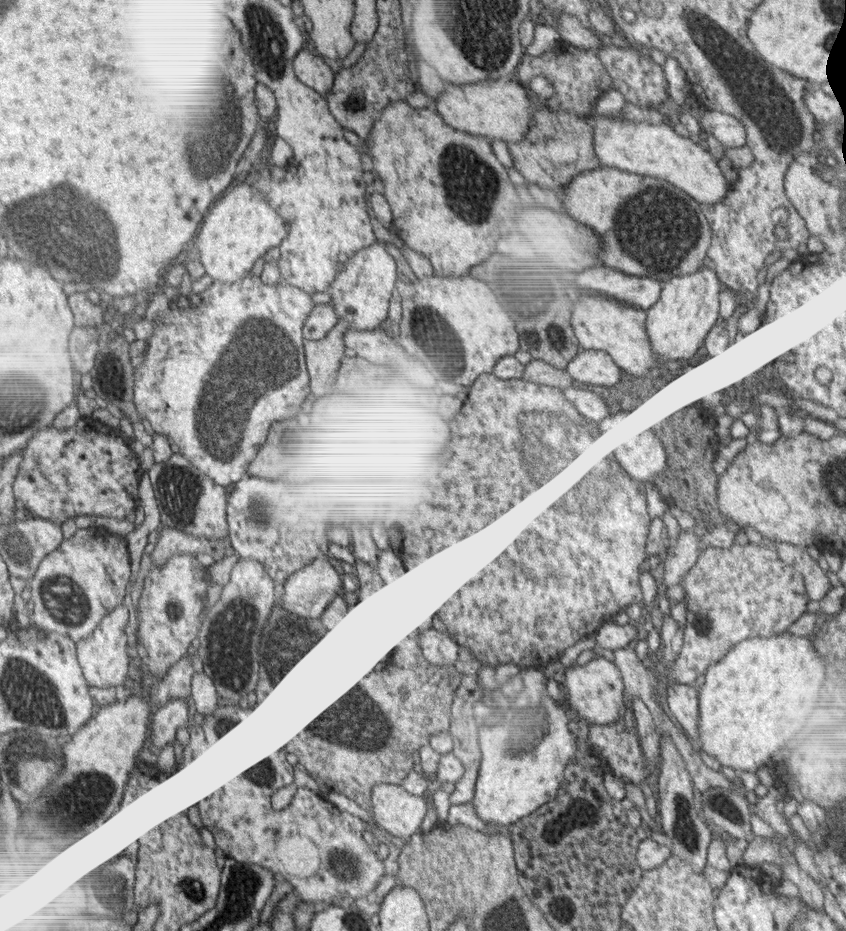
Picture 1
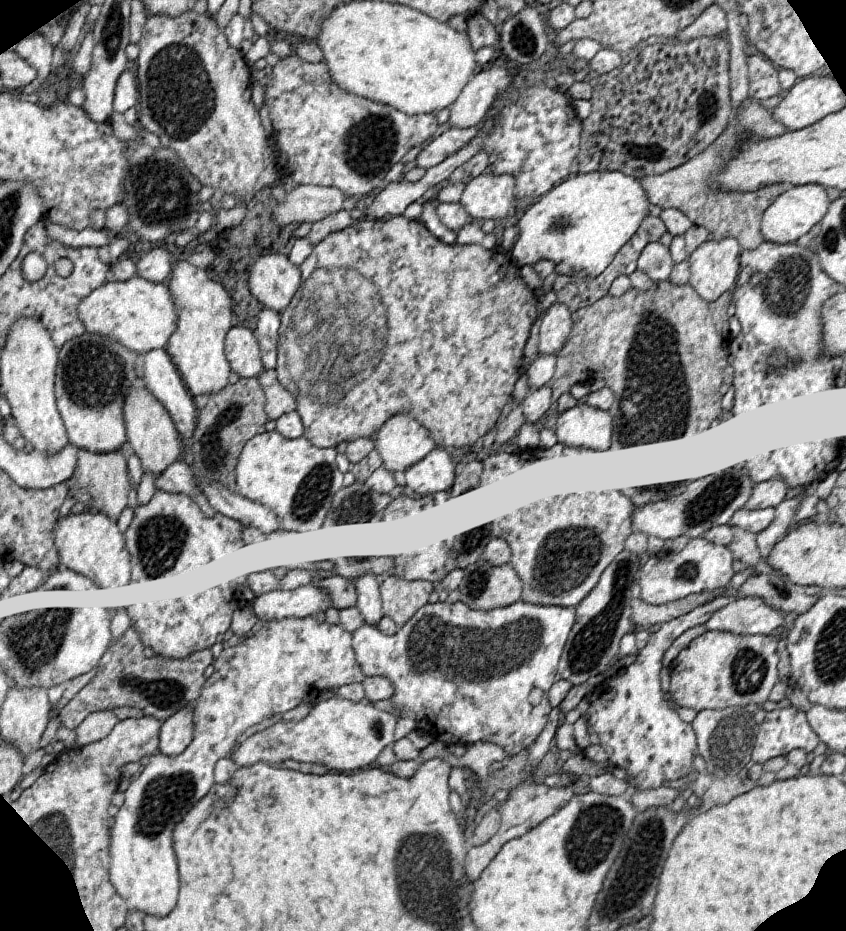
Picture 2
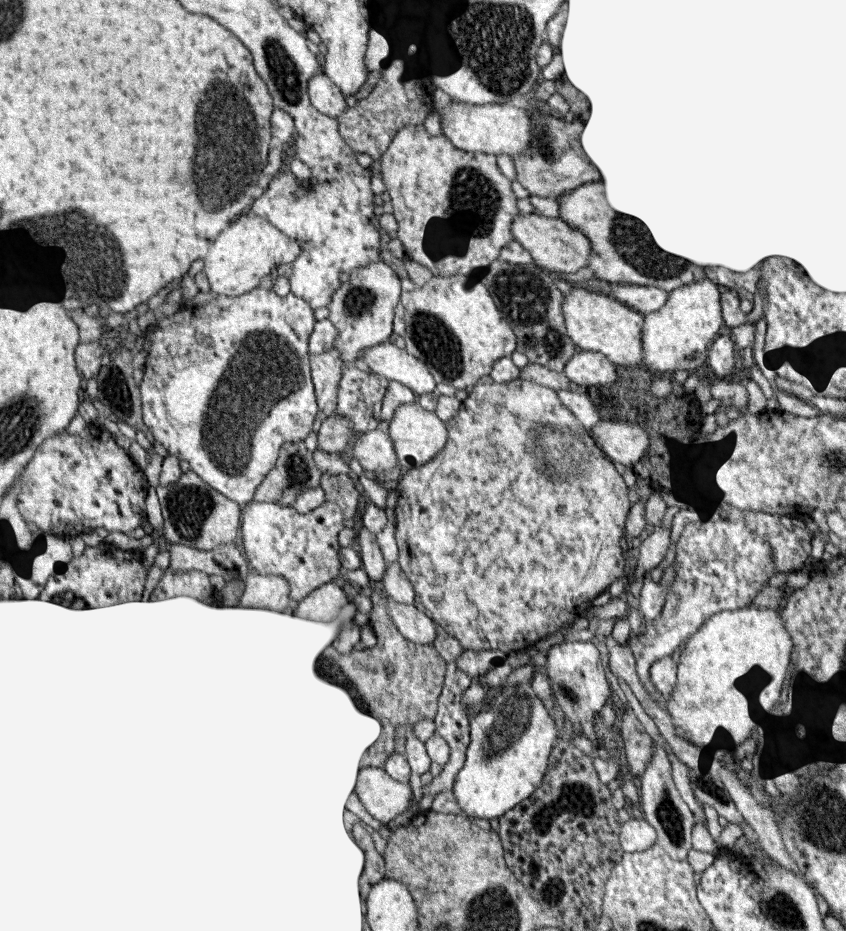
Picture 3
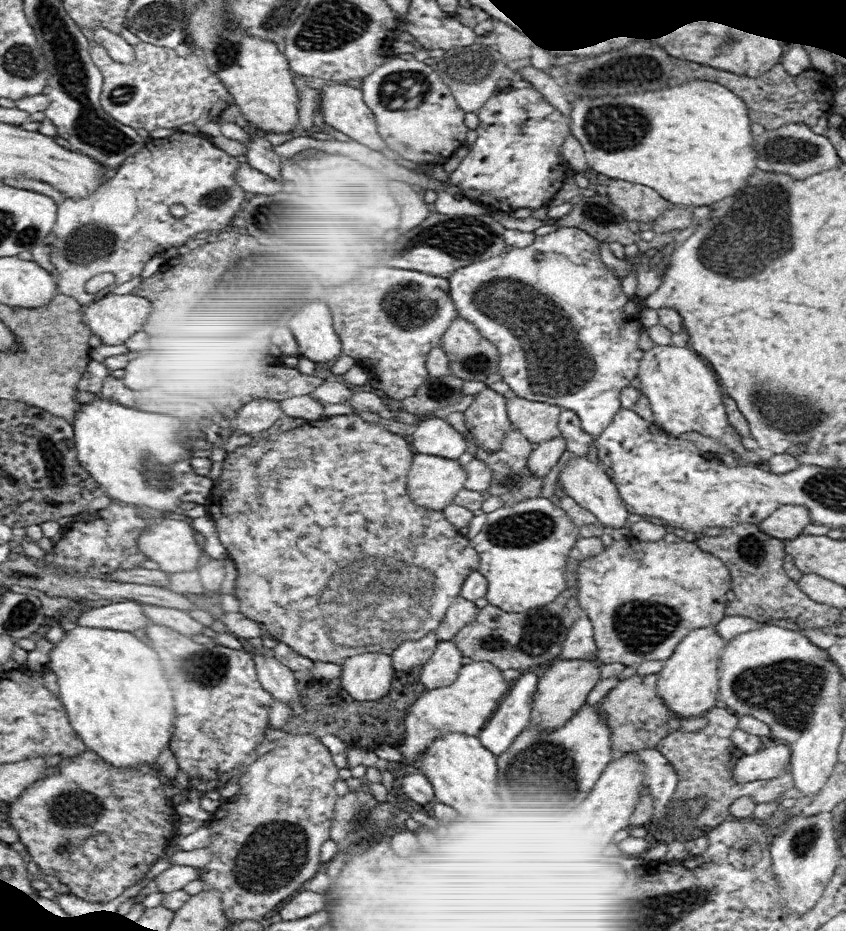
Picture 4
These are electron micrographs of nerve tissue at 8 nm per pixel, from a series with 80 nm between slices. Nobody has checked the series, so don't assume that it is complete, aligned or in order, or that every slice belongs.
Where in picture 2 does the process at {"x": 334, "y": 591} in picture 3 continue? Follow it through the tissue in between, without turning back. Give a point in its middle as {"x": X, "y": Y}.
{"x": 581, "y": 425}

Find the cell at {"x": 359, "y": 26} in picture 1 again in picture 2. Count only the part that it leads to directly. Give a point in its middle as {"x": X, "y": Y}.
{"x": 95, "y": 726}

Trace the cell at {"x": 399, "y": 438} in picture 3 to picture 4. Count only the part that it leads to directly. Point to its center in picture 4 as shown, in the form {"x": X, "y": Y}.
{"x": 433, "y": 481}

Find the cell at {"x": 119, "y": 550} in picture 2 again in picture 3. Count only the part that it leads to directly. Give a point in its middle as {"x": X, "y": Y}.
{"x": 506, "y": 130}

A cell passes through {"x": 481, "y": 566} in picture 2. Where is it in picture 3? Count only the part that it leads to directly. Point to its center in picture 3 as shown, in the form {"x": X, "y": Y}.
{"x": 297, "y": 471}

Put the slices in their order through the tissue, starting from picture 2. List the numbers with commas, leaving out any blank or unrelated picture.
2, 4, 1, 3

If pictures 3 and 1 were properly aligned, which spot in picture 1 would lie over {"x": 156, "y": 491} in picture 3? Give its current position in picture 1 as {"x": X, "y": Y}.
{"x": 144, "y": 473}

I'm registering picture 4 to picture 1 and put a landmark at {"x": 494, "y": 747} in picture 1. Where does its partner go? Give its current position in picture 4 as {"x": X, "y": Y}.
{"x": 149, "y": 424}

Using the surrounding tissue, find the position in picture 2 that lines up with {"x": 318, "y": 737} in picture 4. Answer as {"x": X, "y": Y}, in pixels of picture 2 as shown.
{"x": 254, "y": 207}

